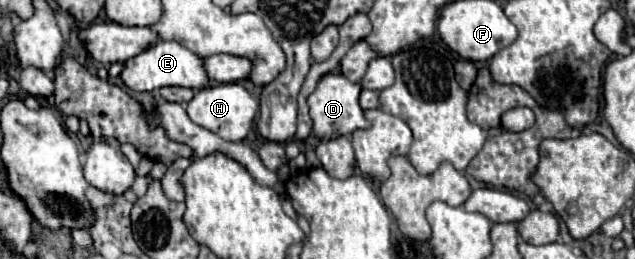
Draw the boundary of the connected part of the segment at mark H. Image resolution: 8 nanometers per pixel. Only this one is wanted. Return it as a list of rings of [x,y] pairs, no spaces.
[[[250,81],[226,84],[214,84],[210,88],[198,90],[194,98],[186,104],[186,112],[198,126],[218,134],[224,140],[240,142],[247,137],[254,123],[254,116],[259,110],[261,87],[254,86]]]

